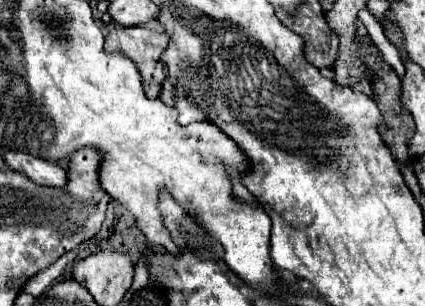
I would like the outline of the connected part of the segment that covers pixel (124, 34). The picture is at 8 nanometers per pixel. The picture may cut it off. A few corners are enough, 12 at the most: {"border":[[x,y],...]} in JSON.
{"border":[[112,26],[106,52],[134,60],[152,100],[166,80],[166,34]]}

